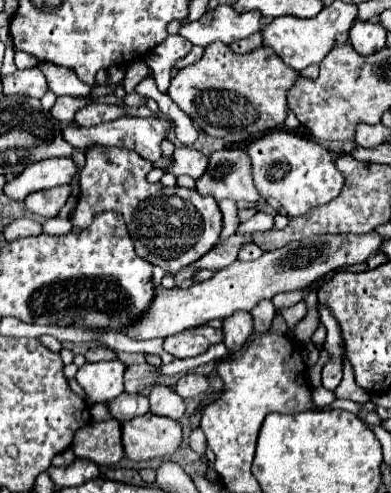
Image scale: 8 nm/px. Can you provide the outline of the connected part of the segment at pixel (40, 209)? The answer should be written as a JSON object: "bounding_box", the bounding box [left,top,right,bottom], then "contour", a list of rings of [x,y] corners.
{"bounding_box":[24,185,70,217],"contour":[[[62,185],[58,189],[46,189],[46,191],[38,191],[38,193],[32,193],[30,197],[24,199],[26,203],[26,209],[40,215],[40,217],[56,217],[60,207],[66,203],[70,195],[70,187],[68,185]]]}

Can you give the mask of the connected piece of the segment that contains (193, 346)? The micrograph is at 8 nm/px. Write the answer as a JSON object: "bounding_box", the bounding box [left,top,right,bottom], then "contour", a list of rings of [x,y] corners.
{"bounding_box":[164,325,224,359],"contour":[[[202,325],[198,329],[190,329],[186,333],[166,337],[164,339],[164,349],[168,353],[172,353],[174,357],[184,359],[184,357],[194,357],[194,355],[204,353],[210,345],[222,343],[222,339],[224,339],[224,333],[220,329]]]}

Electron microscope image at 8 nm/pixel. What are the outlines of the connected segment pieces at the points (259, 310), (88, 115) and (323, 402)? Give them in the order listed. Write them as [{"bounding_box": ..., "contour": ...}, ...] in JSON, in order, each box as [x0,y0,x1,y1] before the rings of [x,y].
[{"bounding_box":[252,301,276,333],"contour":[[[262,301],[262,305],[256,305],[254,311],[252,311],[252,317],[254,317],[254,331],[256,333],[266,333],[272,325],[272,319],[276,315],[276,309],[272,305],[272,301]]]},{"bounding_box":[74,103,126,127],"contour":[[[90,103],[90,105],[84,105],[82,109],[78,109],[74,121],[82,127],[94,127],[94,125],[100,125],[102,121],[114,121],[118,117],[126,115],[124,109],[116,107],[116,105],[102,105],[102,103]]]},{"bounding_box":[312,387,334,407],"contour":[[[318,387],[318,389],[312,389],[312,401],[318,405],[318,407],[328,407],[332,401],[334,401],[334,393],[324,389],[324,387]]]}]

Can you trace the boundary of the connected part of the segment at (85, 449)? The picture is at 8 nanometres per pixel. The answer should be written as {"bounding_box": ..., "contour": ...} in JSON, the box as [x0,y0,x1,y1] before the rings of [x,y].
{"bounding_box":[70,421,124,465],"contour":[[[92,421],[78,429],[70,445],[78,459],[94,461],[96,465],[114,465],[124,457],[120,439],[120,421]]]}

